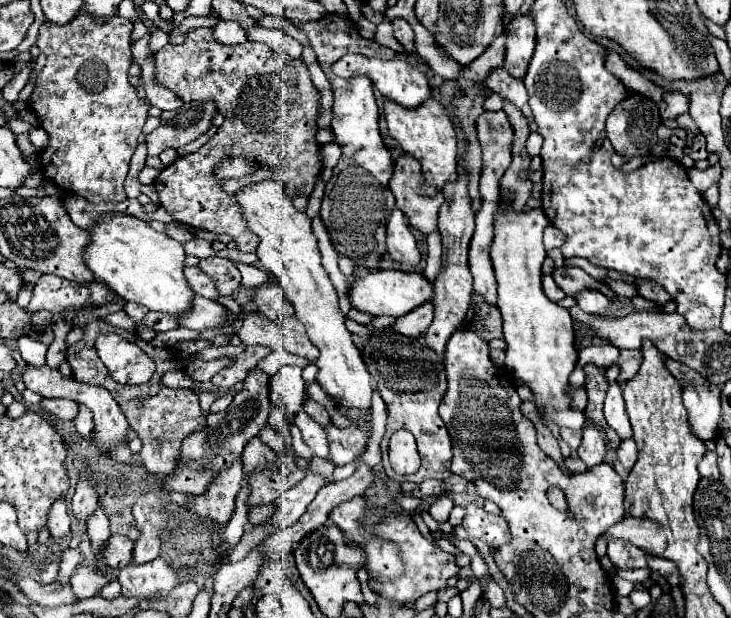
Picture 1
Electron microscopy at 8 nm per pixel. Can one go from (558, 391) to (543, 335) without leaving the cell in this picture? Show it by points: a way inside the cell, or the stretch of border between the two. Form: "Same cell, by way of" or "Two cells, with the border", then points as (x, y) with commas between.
Same cell, by way of (557, 390)

